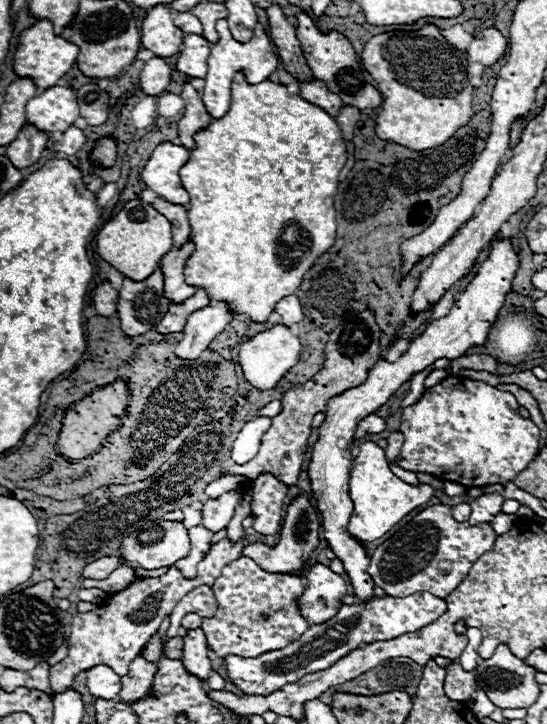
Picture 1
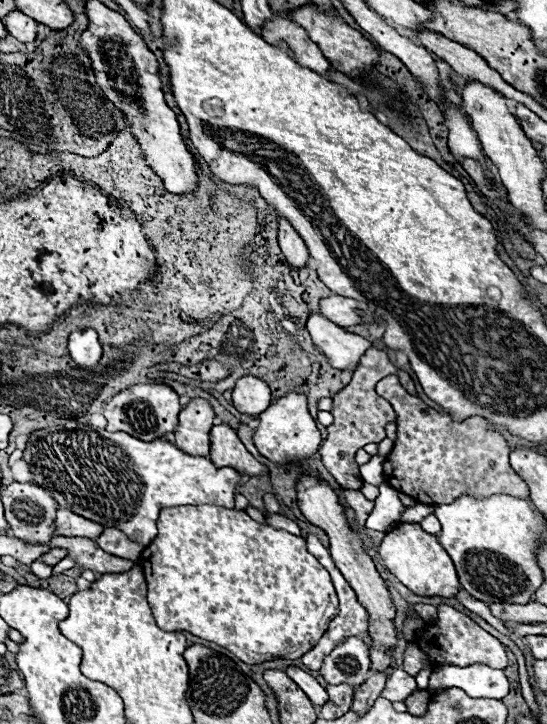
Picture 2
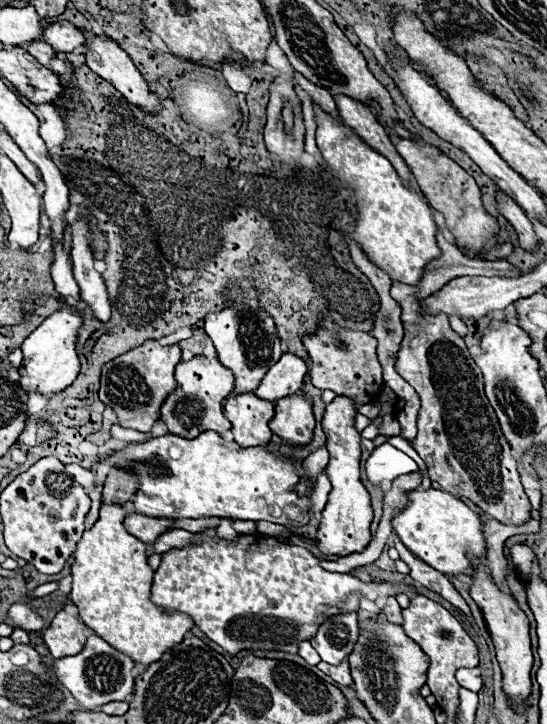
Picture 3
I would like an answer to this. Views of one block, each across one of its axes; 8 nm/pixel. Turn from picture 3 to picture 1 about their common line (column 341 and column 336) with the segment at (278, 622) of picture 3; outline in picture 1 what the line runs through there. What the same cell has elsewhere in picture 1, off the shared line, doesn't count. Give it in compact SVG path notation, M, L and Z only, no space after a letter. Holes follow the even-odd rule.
M316 562L306 570L306 588L298 598L298 612L312 624L330 620L346 596L346 582L328 566Z

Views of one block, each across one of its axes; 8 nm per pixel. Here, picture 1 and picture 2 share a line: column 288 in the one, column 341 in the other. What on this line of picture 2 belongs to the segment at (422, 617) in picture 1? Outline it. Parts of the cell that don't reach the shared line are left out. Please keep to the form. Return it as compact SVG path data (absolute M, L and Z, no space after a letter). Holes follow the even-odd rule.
M350 636L344 644L324 656L320 674L328 684L352 684L360 686L370 676L368 646L364 640Z

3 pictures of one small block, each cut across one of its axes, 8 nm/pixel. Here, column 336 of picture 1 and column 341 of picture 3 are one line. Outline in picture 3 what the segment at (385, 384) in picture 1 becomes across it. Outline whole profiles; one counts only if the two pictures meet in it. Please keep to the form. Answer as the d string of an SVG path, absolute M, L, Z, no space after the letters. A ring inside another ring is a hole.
M336 396L324 412L322 430L326 434L326 446L330 450L328 462L328 478L332 482L332 492L328 496L328 504L322 510L322 520L316 534L318 550L326 556L350 556L354 552L362 552L370 540L370 522L372 522L372 508L370 508L370 494L360 482L360 432L354 428L356 418L356 404L348 396Z

